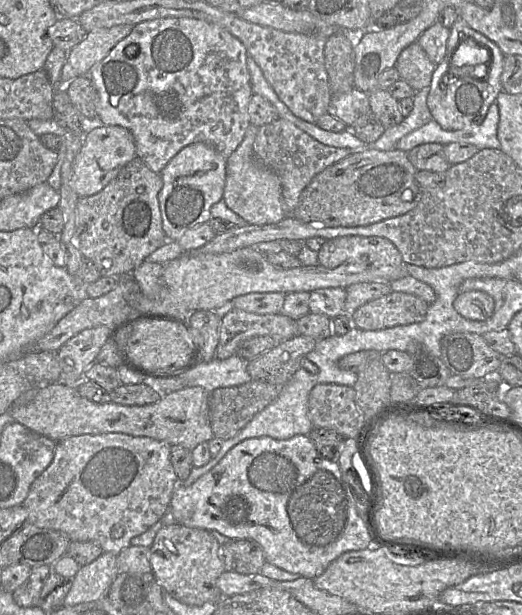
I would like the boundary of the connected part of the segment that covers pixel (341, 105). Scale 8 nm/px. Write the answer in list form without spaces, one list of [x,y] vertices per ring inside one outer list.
[[[354,88],[331,95],[327,112],[351,127],[358,118],[371,112],[369,94]]]

